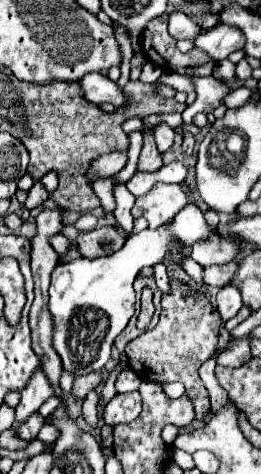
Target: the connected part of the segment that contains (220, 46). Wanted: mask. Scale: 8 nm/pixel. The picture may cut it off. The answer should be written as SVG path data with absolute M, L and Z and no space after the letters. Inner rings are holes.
M218 24L218 26L214 26L214 30L202 32L194 40L194 46L204 50L214 62L220 62L220 60L228 58L230 52L244 48L244 38L242 38L242 32L238 32L234 26Z

